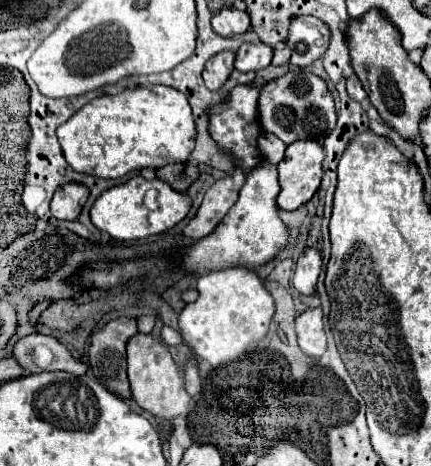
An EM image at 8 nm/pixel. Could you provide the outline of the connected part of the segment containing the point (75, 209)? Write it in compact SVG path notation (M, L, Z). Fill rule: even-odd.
M79 183L61 185L51 199L51 213L55 219L77 219L85 201L89 197L89 189Z

